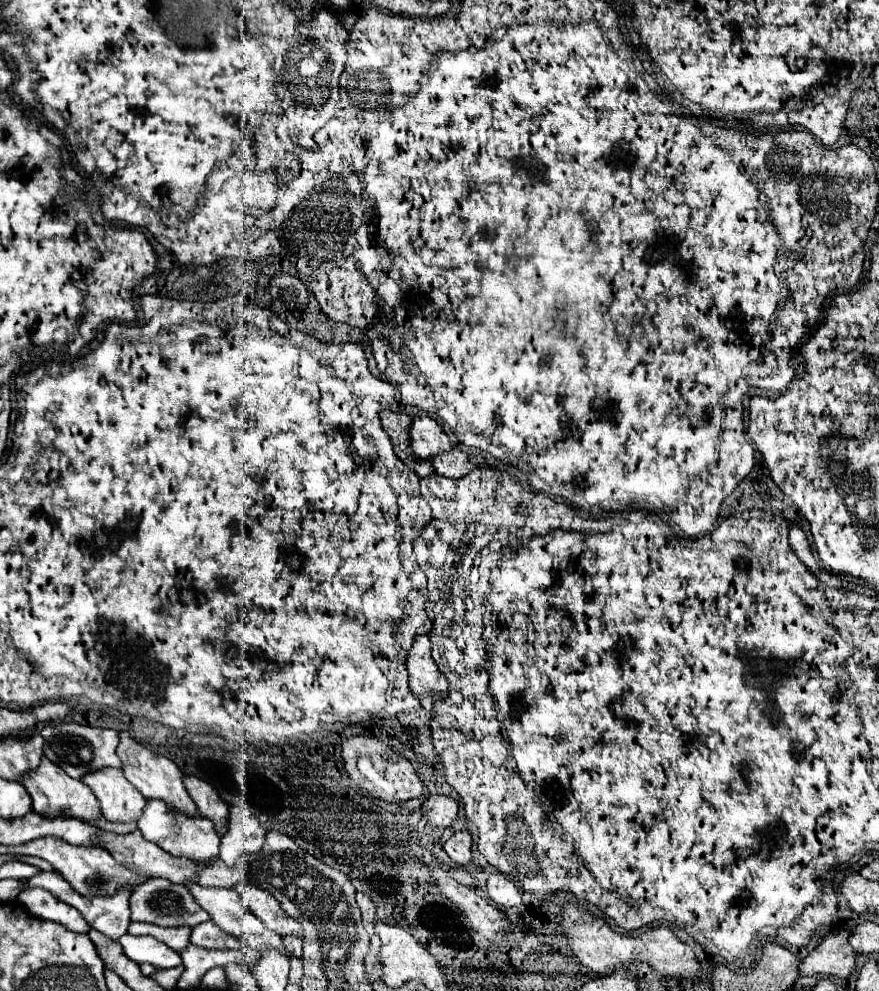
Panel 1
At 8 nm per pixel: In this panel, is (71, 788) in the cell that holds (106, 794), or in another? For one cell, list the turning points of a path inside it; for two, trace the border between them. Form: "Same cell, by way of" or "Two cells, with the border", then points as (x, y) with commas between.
Two cells, with the border (81, 779), (85, 785), (91, 788), (93, 795), (97, 798), (102, 816), (105, 819), (112, 822), (136, 821)

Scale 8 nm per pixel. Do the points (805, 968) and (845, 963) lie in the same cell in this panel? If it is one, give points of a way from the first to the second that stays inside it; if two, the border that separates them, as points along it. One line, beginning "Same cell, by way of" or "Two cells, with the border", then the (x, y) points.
Same cell, by way of (825, 961)

